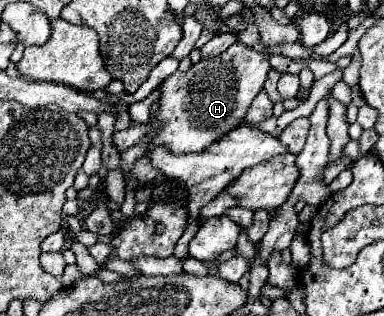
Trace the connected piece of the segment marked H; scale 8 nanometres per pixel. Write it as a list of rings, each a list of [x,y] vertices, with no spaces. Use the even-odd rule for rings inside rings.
[[[235,42],[221,56],[211,56],[205,60],[201,58],[197,64],[191,64],[187,72],[177,70],[171,76],[167,76],[159,86],[159,100],[157,100],[159,108],[155,116],[151,116],[149,122],[145,124],[131,120],[127,130],[117,130],[113,134],[115,146],[119,148],[119,152],[125,152],[131,146],[139,144],[145,136],[149,136],[151,124],[157,124],[157,130],[151,136],[145,154],[137,158],[135,164],[131,166],[131,176],[137,180],[137,186],[151,184],[157,178],[163,180],[161,172],[153,168],[149,162],[149,156],[155,148],[163,146],[169,152],[179,152],[179,154],[203,152],[213,142],[221,140],[227,132],[237,128],[243,122],[253,98],[263,90],[263,82],[267,78],[269,68],[271,66],[267,54],[255,52],[253,48]]]

